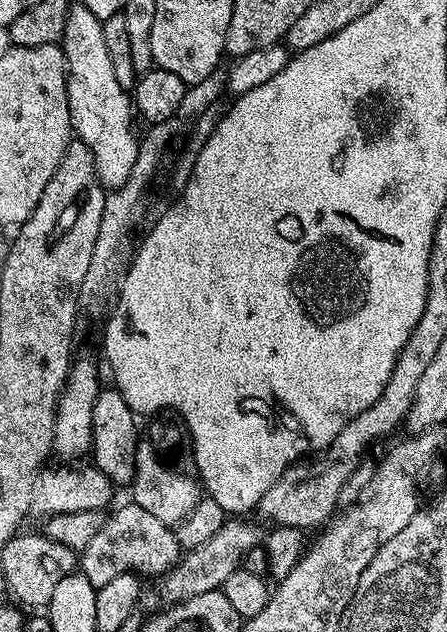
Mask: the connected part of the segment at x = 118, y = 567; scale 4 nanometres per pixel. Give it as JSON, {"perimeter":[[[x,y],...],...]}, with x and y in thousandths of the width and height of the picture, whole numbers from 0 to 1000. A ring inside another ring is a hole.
{"perimeter":[[[284,793],[277,802],[260,805],[251,815],[242,813],[226,837],[208,843],[199,862],[174,873],[172,897],[215,930],[235,926],[242,916],[300,907],[313,913],[347,910],[362,913],[400,889],[405,867],[391,853],[385,835],[369,832],[342,812],[315,805],[298,793]]]}

